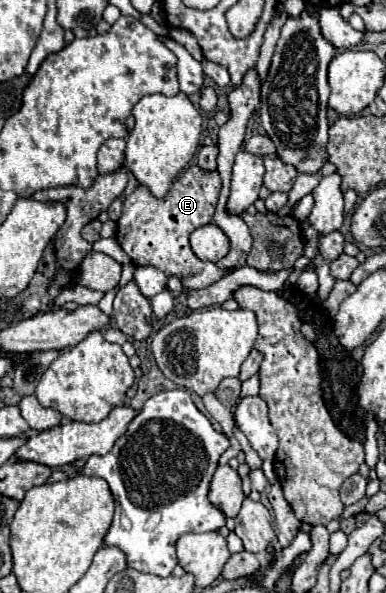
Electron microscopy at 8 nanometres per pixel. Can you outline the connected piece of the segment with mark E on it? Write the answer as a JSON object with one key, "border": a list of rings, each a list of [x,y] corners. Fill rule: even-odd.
{"border":[[[190,166],[182,176],[178,176],[172,190],[164,198],[154,198],[148,188],[136,186],[136,190],[124,198],[116,240],[136,266],[154,266],[166,276],[176,276],[186,290],[210,286],[226,272],[214,262],[200,260],[192,252],[188,238],[196,228],[212,222],[220,188],[222,182],[218,172],[204,172],[198,166]]]}

